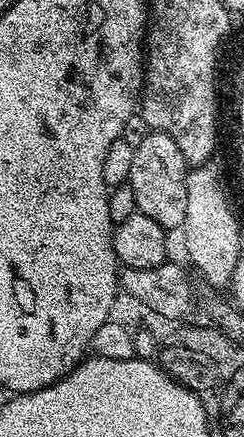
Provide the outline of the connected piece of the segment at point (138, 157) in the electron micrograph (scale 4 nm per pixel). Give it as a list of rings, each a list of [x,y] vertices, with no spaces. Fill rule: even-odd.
[[[150,131],[149,135],[143,137],[143,141],[139,141],[139,145],[134,147],[133,152],[135,158],[131,160],[131,173],[127,185],[135,193],[138,212],[151,217],[151,221],[155,221],[155,225],[164,227],[166,232],[173,233],[176,227],[177,230],[184,228],[187,217],[187,164],[183,153],[179,153],[179,145],[175,145],[175,141],[167,137],[167,133]]]

